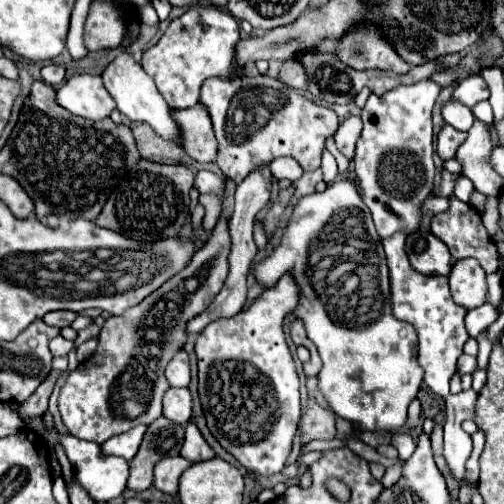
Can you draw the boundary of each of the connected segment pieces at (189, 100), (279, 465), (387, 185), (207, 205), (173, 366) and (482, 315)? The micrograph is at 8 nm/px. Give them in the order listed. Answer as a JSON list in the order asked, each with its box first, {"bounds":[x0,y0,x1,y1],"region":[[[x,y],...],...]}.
[{"bounds":[142,6,246,110],"region":[[[194,6],[186,14],[182,14],[180,18],[174,18],[170,22],[168,30],[164,32],[164,36],[158,40],[158,44],[144,52],[142,68],[156,82],[158,92],[162,94],[162,98],[168,102],[168,106],[172,110],[192,108],[198,104],[198,92],[200,92],[200,86],[206,78],[216,76],[222,80],[230,80],[230,78],[246,76],[246,68],[236,62],[236,44],[238,42],[240,42],[240,28],[238,28],[238,22],[232,14],[226,14],[226,10],[212,8],[212,6],[210,8]]]},{"bounds":[196,274,300,476],"region":[[[284,274],[272,288],[264,290],[246,310],[232,318],[220,318],[206,326],[196,340],[198,356],[198,394],[210,432],[220,446],[230,452],[248,472],[262,476],[278,474],[286,466],[292,442],[300,422],[300,382],[292,354],[284,336],[284,318],[296,310],[300,302],[300,286],[292,274]]]},{"bounds":[354,78,440,238],"region":[[[426,78],[416,84],[402,84],[382,96],[370,94],[362,108],[364,130],[356,142],[354,172],[360,196],[372,212],[376,230],[382,238],[398,230],[406,234],[418,230],[420,204],[432,194],[434,162],[432,162],[432,108],[440,94],[440,86]]]},{"bounds":[198,196,220,234],"region":[[[200,196],[198,202],[204,206],[204,218],[202,218],[202,228],[206,234],[212,232],[216,220],[218,220],[218,214],[220,214],[220,202],[214,198],[214,196]]]},{"bounds":[166,350,190,388],"region":[[[178,350],[174,358],[166,366],[166,378],[170,386],[182,388],[190,384],[190,366],[188,366],[188,354],[184,350]]]},{"bounds":[466,302,498,338],"region":[[[484,302],[482,306],[468,310],[466,314],[466,330],[472,338],[476,338],[484,328],[488,328],[492,322],[496,322],[498,310],[492,302]]]}]

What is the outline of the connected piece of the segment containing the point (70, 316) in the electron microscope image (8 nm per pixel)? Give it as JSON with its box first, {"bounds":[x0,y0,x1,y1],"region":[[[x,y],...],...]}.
{"bounds":[42,310,78,328],"region":[[[56,310],[56,312],[48,312],[42,320],[50,326],[58,326],[58,328],[64,328],[64,326],[70,326],[74,322],[78,314],[76,312],[70,312],[70,310]]]}

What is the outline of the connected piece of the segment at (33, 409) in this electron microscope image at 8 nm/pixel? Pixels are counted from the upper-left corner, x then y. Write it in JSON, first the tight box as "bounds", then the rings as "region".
{"bounds":[18,372,58,418],"region":[[[50,372],[50,376],[36,388],[36,392],[26,402],[20,402],[18,414],[22,418],[36,418],[36,416],[42,416],[48,410],[48,398],[52,394],[56,378],[58,378],[58,374]]]}

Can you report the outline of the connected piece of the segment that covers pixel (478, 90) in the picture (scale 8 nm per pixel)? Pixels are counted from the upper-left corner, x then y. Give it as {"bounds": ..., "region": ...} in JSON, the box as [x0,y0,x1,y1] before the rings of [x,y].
{"bounds":[450,74,490,108],"region":[[[472,74],[472,76],[468,76],[466,80],[462,80],[454,88],[454,92],[452,92],[450,98],[456,100],[456,102],[460,102],[460,104],[464,104],[464,106],[468,106],[468,108],[472,108],[476,102],[486,100],[488,96],[490,96],[490,92],[488,92],[488,86],[486,86],[484,78],[480,74]]]}

